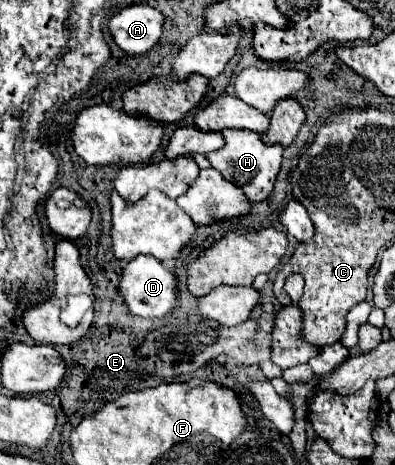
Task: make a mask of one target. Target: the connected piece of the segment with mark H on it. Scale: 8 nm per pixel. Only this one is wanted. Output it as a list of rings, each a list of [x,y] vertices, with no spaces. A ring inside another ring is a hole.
[[[224,129],[222,135],[226,139],[224,149],[214,151],[214,153],[208,153],[206,159],[210,161],[210,165],[216,171],[220,171],[224,175],[224,179],[228,179],[234,185],[238,185],[252,203],[266,201],[272,195],[276,177],[280,173],[284,147],[282,145],[268,147],[268,145],[264,145],[264,141],[260,141],[260,135],[258,133],[248,131],[248,129]]]

